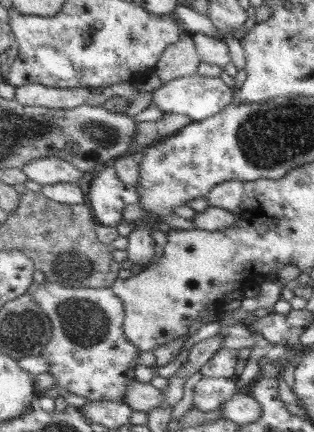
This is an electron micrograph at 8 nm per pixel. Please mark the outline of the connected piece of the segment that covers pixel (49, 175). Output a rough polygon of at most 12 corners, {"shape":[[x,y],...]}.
{"shape":[[59,156],[35,159],[24,171],[43,187],[79,184],[82,168]]}

